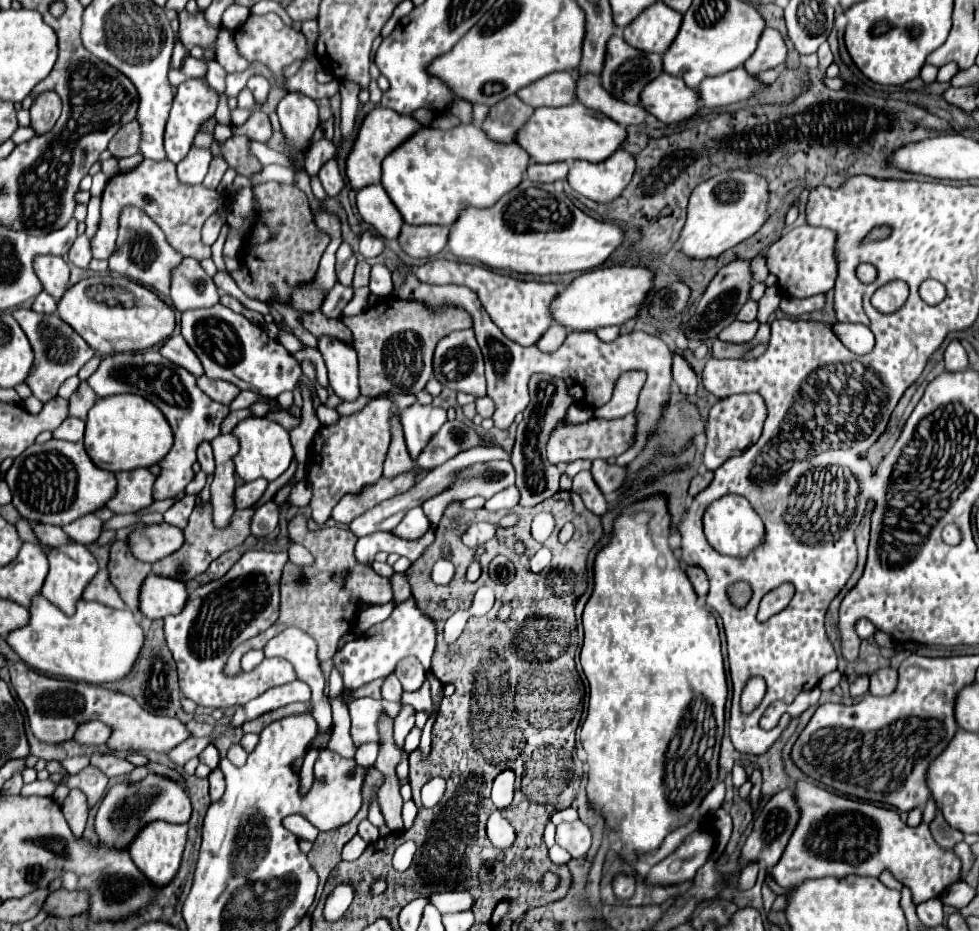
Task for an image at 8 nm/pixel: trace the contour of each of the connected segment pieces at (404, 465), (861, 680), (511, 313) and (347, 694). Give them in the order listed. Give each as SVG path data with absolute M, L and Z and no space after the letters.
M398 421L392 423L392 443L390 443L390 451L388 457L384 461L384 475L386 477L394 477L394 475L402 475L406 471L410 471L410 467L414 467L408 451L406 451L406 443L404 443L404 435L402 435L402 427L398 425Z
M868 675L856 677L856 681L850 685L850 695L852 697L862 697L868 691Z
M432 259L428 263L418 267L415 271L421 282L428 285L466 285L474 289L492 317L492 321L500 327L500 331L520 343L520 345L534 345L544 331L552 325L550 321L550 303L554 301L554 295L560 293L558 283L538 283L538 281L524 281L524 279L514 279L508 275L494 273L482 265L474 263L462 263L462 261L450 261L450 259Z
M376 679L376 681L368 683L368 685L364 685L364 687L356 689L356 691L344 691L344 693L342 693L342 701L348 705L350 697L352 697L352 699L356 699L356 697L372 697L372 699L380 699L380 687L382 687L382 683L384 683L384 679Z

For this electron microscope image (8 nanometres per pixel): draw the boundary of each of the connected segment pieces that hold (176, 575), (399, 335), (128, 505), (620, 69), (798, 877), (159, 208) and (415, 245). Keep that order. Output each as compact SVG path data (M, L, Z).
M200 501L196 503L192 515L190 515L190 521L188 521L188 533L186 533L186 541L184 545L168 555L166 559L160 559L158 563L152 565L152 571L156 575L162 575L162 577L172 577L172 579L178 579L178 581L188 581L188 579L194 579L198 575L202 575L208 565L220 557L222 553L242 545L246 541L246 537L250 535L250 521L252 521L252 515L254 515L254 509L242 509L242 511L236 511L234 513L234 519L230 521L230 527L224 527L224 529L218 529L212 525L212 507L208 501Z
M396 295L384 297L378 303L364 309L360 315L344 317L342 321L352 331L352 345L360 361L360 395L364 397L376 397L380 393L420 393L432 377L432 357L436 343L452 331L472 327L468 311L462 311L460 307L442 305L442 311L438 313L430 309L426 303L414 299L400 299Z
M148 469L120 471L116 473L116 495L106 503L112 513L136 513L144 507L150 507L152 487L156 477Z
M614 35L608 39L606 45L606 59L604 59L604 67L602 67L602 85L604 89L614 95L616 99L622 99L626 103L638 105L638 95L642 91L642 87L646 87L646 83L650 83L652 79L656 79L662 73L662 57L656 53L644 53L638 51L634 47L630 47L622 35Z
M806 781L794 785L794 799L800 809L798 827L794 829L782 859L770 869L770 877L780 887L790 889L806 879L828 875L878 877L886 869L912 891L912 901L918 905L932 897L940 897L946 887L960 881L960 859L954 851L942 851L942 847L938 847L926 823L908 827L892 809L842 797Z
M144 159L134 171L120 173L114 179L108 181L102 205L100 205L100 223L94 239L90 241L92 255L96 259L108 259L116 249L116 231L118 231L118 213L122 207L134 205L148 213L150 219L154 219L162 231L166 233L168 243L182 253L184 257L194 257L198 261L210 257L210 247L206 247L200 241L200 229L204 221L212 215L212 211L218 209L218 193L214 189L208 189L204 185L182 185L178 183L176 165L170 161L150 161Z
M402 225L398 243L404 253L414 259L430 259L438 255L448 241L448 227L442 225Z

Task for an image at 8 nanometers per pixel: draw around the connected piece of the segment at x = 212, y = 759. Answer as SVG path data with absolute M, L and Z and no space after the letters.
M208 745L208 747L200 753L200 761L206 763L210 769L216 769L216 767L218 767L218 761L220 761L220 753L218 753L216 745Z

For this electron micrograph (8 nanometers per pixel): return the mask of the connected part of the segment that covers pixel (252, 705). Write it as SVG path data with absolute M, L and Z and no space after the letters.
M294 681L294 683L286 683L282 687L274 687L274 689L266 691L264 695L260 695L258 699L252 699L250 703L238 707L236 713L232 715L228 727L240 727L246 721L252 721L264 713L270 713L278 707L284 707L284 705L296 703L296 701L310 701L310 687L306 687L306 683Z

